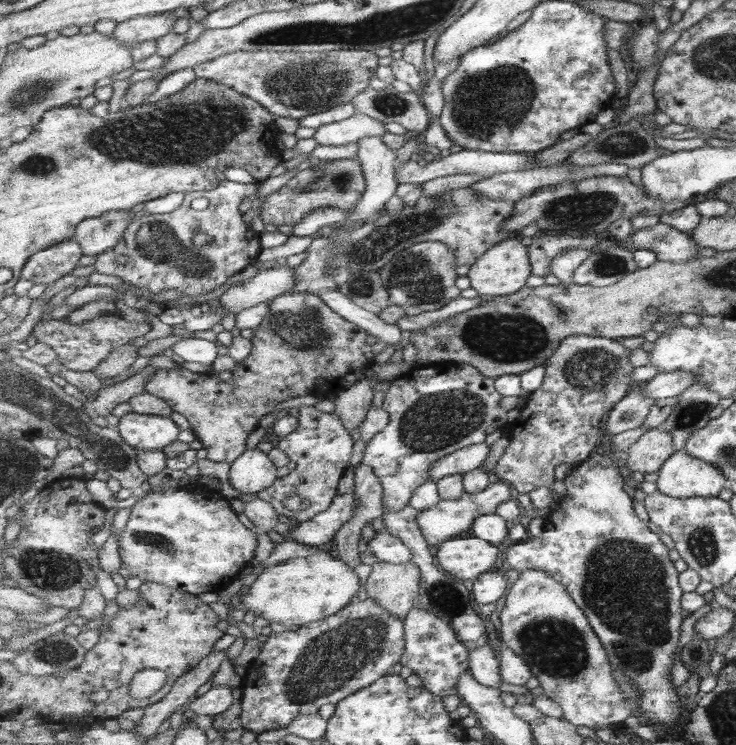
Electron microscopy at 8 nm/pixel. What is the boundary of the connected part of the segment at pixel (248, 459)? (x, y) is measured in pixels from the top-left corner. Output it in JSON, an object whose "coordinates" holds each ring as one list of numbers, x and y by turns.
{"coordinates":[[253,448,230,465,230,485,240,494,257,495,273,486,279,479,277,472,279,467,269,459,269,454]]}

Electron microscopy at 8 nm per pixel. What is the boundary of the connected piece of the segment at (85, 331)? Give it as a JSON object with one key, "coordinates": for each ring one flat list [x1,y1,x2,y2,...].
{"coordinates":[[118,314,100,316,84,324,71,324,69,320,39,320,33,328,32,335,37,342,47,343,59,355,59,361,71,370,91,372,116,349,125,346,137,336,145,336,151,330,149,323,137,323,120,318]]}

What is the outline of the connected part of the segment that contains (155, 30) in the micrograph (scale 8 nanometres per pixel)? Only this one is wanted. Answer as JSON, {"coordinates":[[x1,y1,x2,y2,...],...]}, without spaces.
{"coordinates":[[169,13,141,16,121,22,116,25,112,36,122,42,145,42,159,40,173,30,173,25,179,18]]}

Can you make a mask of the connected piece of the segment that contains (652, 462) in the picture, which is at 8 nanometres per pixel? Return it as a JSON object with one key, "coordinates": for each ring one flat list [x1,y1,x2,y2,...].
{"coordinates":[[651,429,627,450,626,466,642,474,658,474,674,452,671,432]]}

